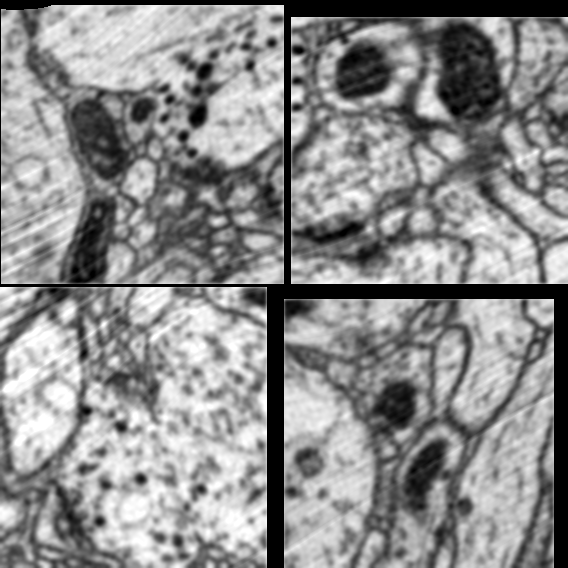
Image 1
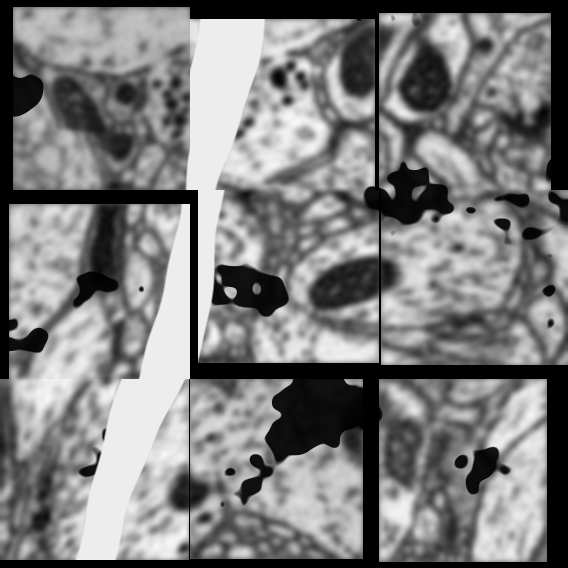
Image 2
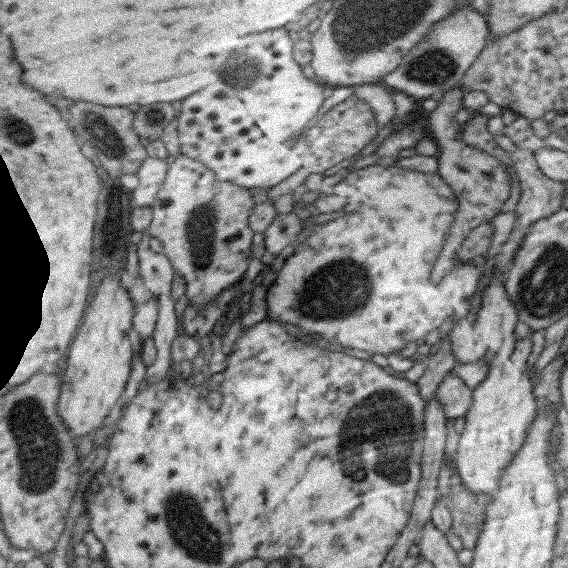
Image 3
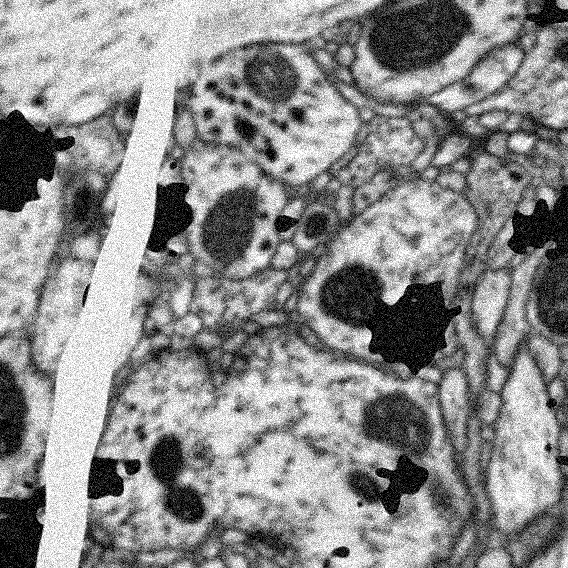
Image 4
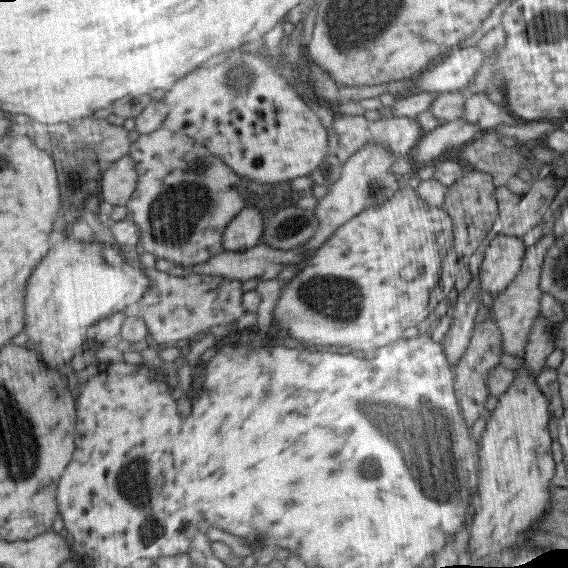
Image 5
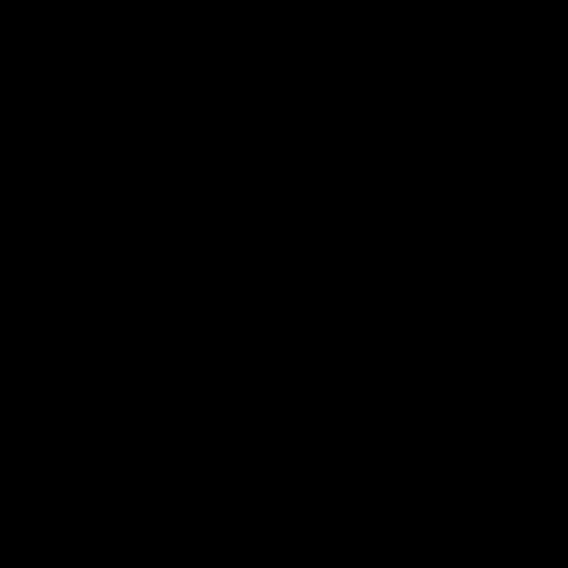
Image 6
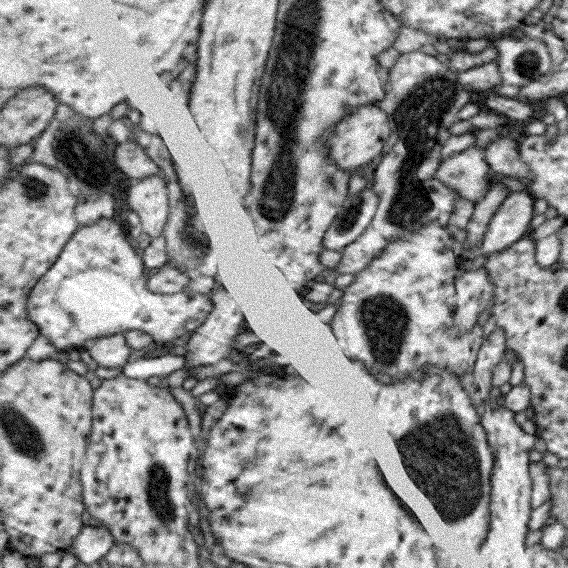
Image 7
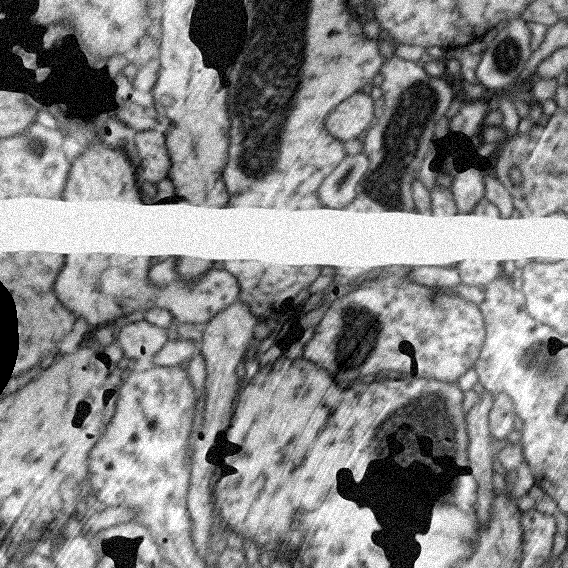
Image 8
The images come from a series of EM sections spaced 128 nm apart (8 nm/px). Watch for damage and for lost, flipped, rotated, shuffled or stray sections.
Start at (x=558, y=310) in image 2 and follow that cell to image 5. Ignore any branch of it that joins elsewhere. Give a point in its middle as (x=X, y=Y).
(x=503, y=260)

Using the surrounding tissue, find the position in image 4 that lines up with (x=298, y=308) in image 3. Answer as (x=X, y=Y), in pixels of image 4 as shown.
(x=310, y=309)

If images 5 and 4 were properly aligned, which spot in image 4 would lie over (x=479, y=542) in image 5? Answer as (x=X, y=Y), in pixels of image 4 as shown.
(x=496, y=567)

